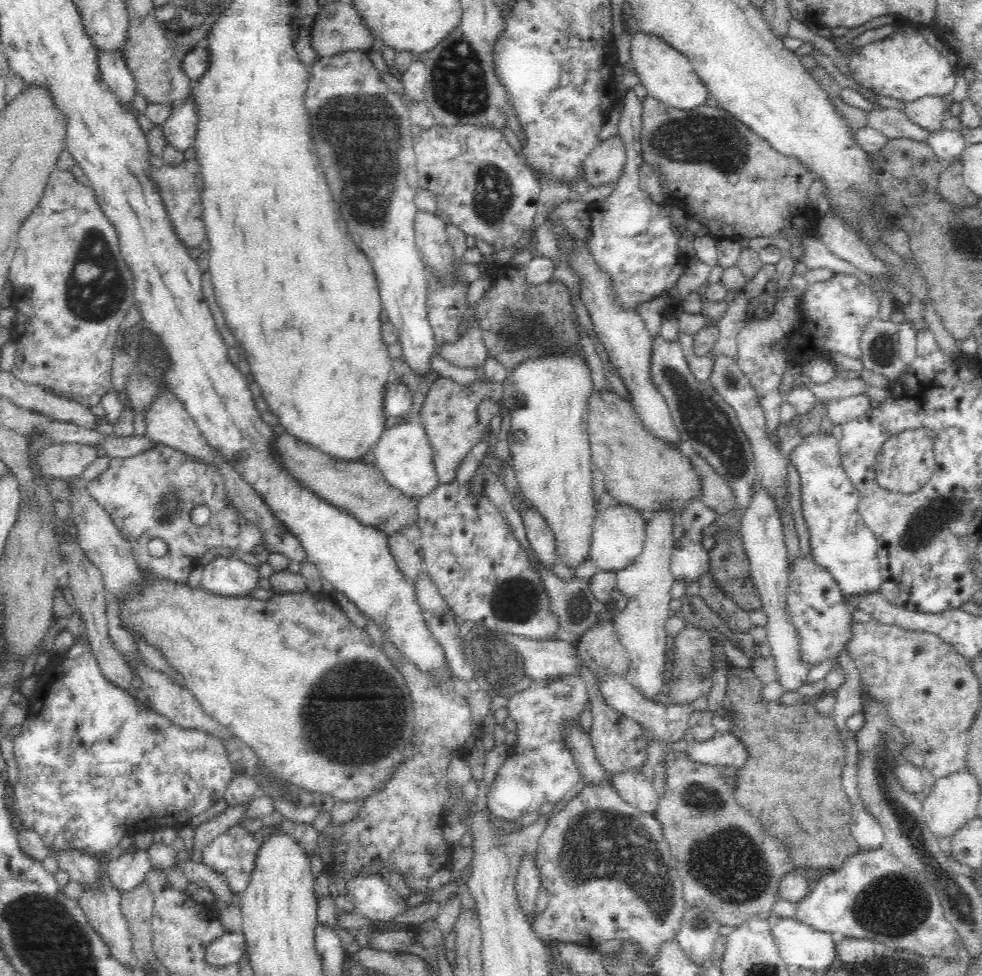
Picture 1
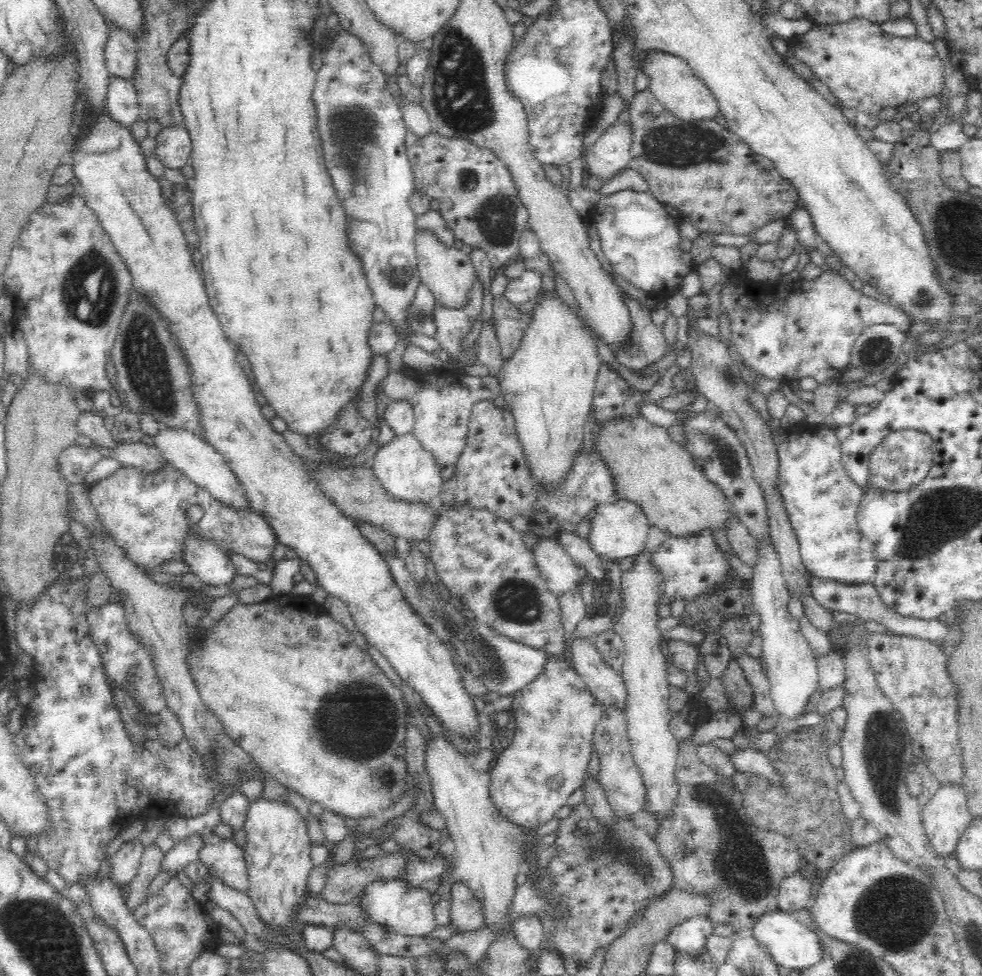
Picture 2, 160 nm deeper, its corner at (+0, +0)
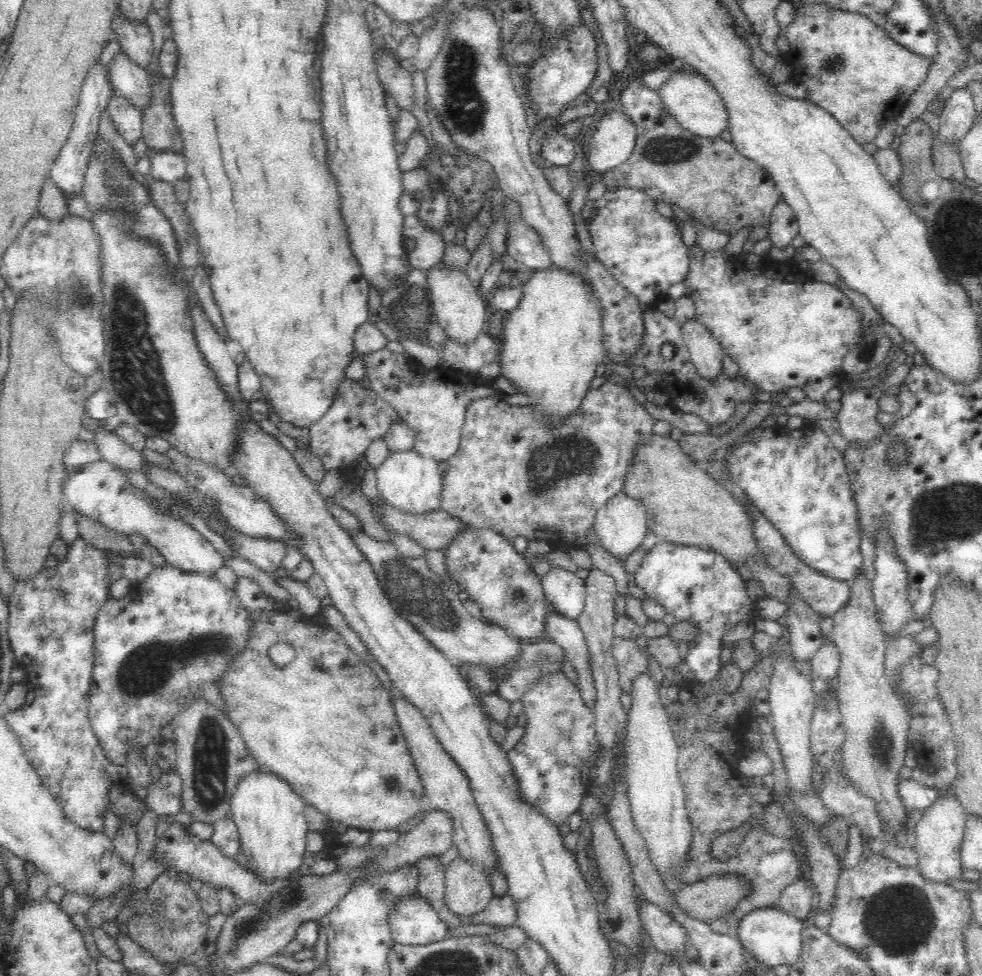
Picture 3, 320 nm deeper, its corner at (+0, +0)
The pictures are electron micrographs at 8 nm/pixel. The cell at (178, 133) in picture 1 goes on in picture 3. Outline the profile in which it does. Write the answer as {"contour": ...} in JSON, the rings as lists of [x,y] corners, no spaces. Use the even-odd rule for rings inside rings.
{"contour":[[[166,149],[153,152],[151,155],[150,174],[153,174],[157,180],[166,180],[173,184],[187,174],[186,168],[183,151]]]}

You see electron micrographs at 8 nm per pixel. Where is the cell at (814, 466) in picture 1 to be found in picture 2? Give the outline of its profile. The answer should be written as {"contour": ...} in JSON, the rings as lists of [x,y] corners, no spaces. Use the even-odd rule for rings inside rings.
{"contour":[[[820,426],[814,432],[794,432],[778,447],[780,455],[780,487],[784,503],[799,536],[800,553],[806,572],[814,579],[834,581],[844,585],[871,583],[877,569],[878,555],[873,542],[859,531],[857,514],[864,490],[845,471],[841,463],[841,442],[835,432]]]}

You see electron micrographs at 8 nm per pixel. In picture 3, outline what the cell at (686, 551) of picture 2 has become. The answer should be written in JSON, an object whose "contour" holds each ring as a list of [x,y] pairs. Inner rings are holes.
{"contour":[[[659,540],[656,547],[642,558],[633,579],[648,598],[662,604],[667,613],[672,613],[674,620],[690,619],[700,625],[700,634],[688,642],[689,650],[684,654],[684,662],[688,663],[696,682],[708,684],[714,680],[721,668],[724,634],[736,624],[751,620],[753,601],[736,566],[714,550]]]}

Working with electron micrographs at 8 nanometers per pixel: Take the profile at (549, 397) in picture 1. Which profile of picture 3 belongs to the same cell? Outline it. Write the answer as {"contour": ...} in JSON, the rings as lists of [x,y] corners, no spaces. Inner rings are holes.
{"contour":[[[555,268],[542,270],[522,280],[524,296],[516,310],[505,316],[500,336],[500,353],[498,361],[501,366],[501,377],[508,380],[516,394],[526,396],[531,408],[533,422],[541,424],[545,430],[562,428],[564,420],[574,416],[582,400],[592,388],[594,376],[600,374],[600,368],[607,362],[602,342],[602,316],[598,302],[587,292],[587,284],[577,276],[563,274]]]}

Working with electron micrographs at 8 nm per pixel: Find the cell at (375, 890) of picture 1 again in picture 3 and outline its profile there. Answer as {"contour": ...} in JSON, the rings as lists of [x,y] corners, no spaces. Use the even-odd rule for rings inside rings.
{"contour":[[[424,896],[398,897],[389,908],[387,921],[391,937],[402,944],[428,944],[447,937],[447,924]]]}

